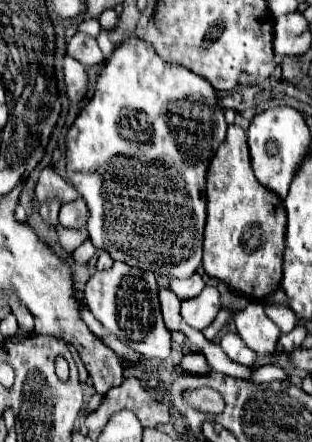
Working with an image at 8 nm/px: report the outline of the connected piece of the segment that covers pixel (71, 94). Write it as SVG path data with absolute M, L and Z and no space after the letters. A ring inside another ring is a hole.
M69 55L63 57L63 77L65 77L65 93L71 103L77 103L87 95L85 67Z

